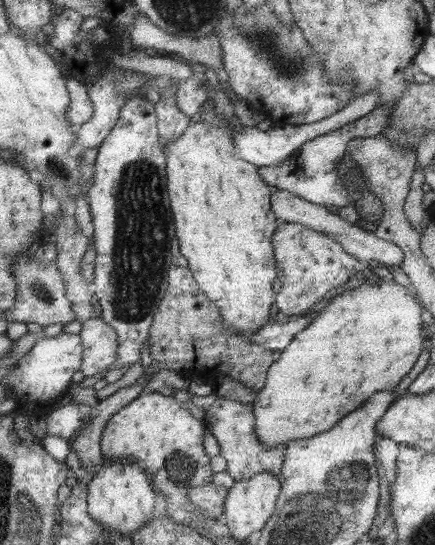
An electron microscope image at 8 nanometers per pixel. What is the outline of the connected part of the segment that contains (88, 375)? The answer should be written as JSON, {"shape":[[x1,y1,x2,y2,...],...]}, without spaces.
{"shape":[[92,316,81,323,79,333,83,341,83,366,80,372,87,381,102,376,115,362,116,348,119,348,117,334,108,323]]}

